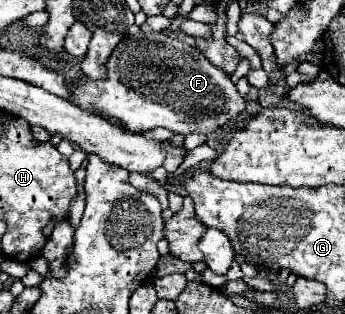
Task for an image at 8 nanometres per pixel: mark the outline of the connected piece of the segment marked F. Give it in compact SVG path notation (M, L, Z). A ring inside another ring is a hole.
M162 32L124 38L108 58L106 70L108 78L100 82L80 78L72 88L72 104L114 116L134 132L160 126L184 136L210 134L246 110L246 98L226 72L212 66L196 46Z

